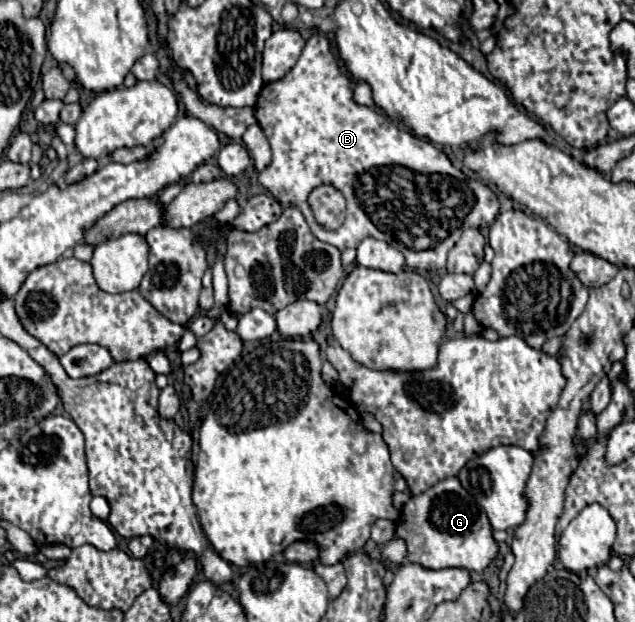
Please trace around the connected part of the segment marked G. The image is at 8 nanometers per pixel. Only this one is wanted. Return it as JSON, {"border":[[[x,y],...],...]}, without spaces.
{"border":[[[456,477],[444,479],[428,491],[410,497],[396,523],[396,535],[408,545],[408,561],[428,569],[460,567],[480,573],[498,555],[498,541],[492,537],[486,511],[464,491]]]}

